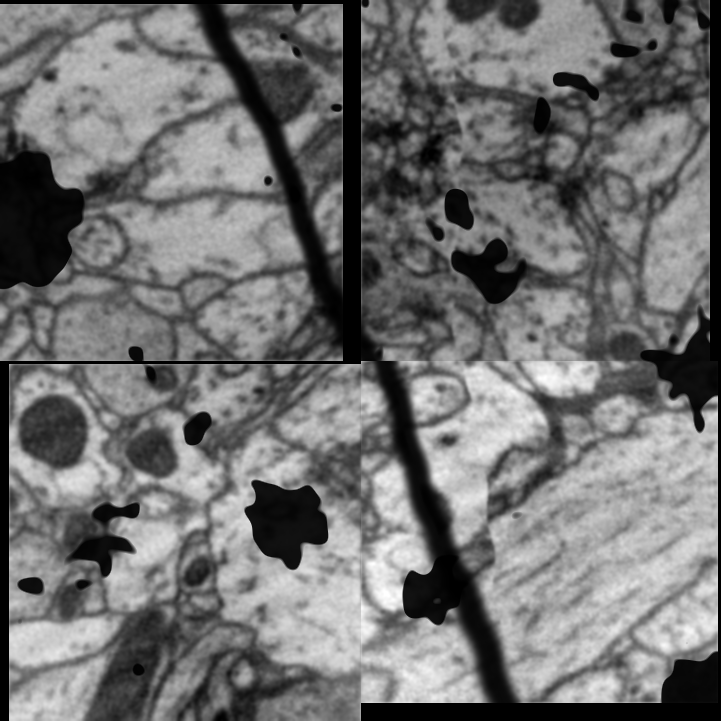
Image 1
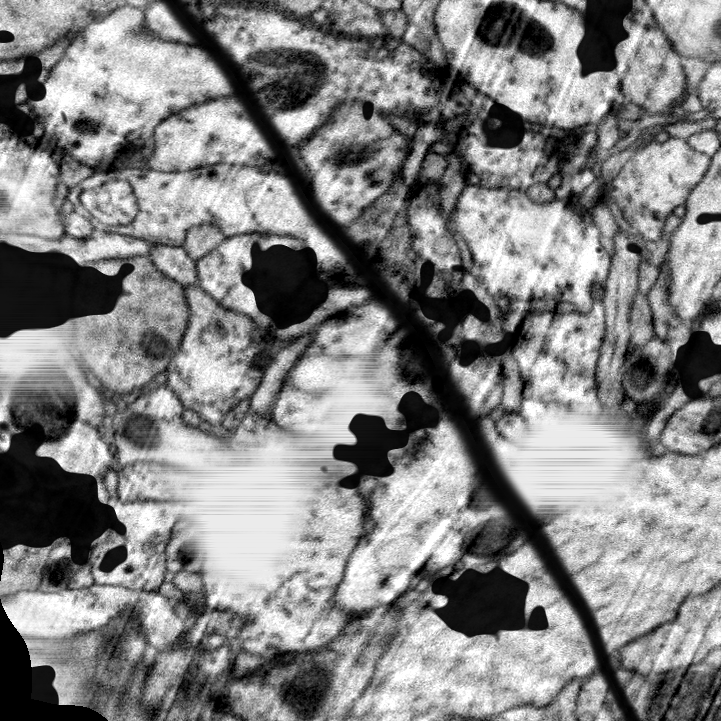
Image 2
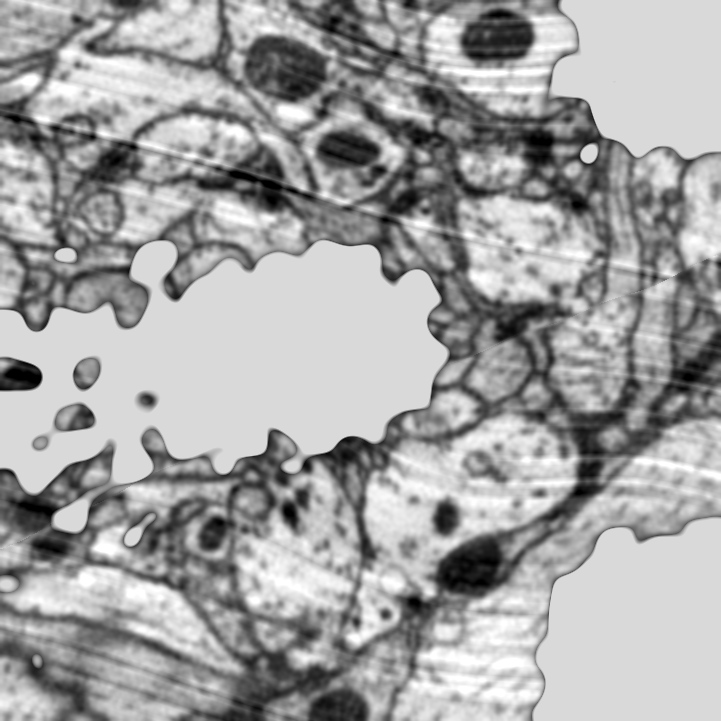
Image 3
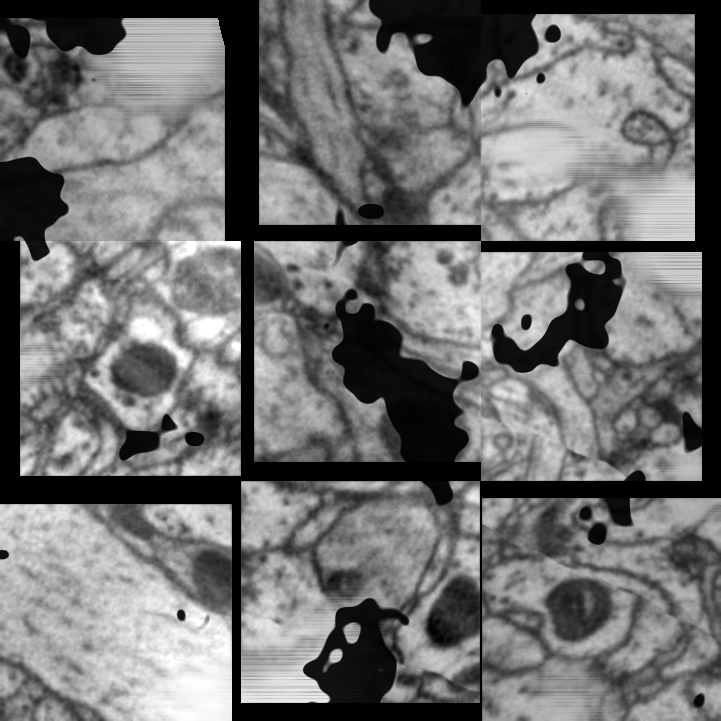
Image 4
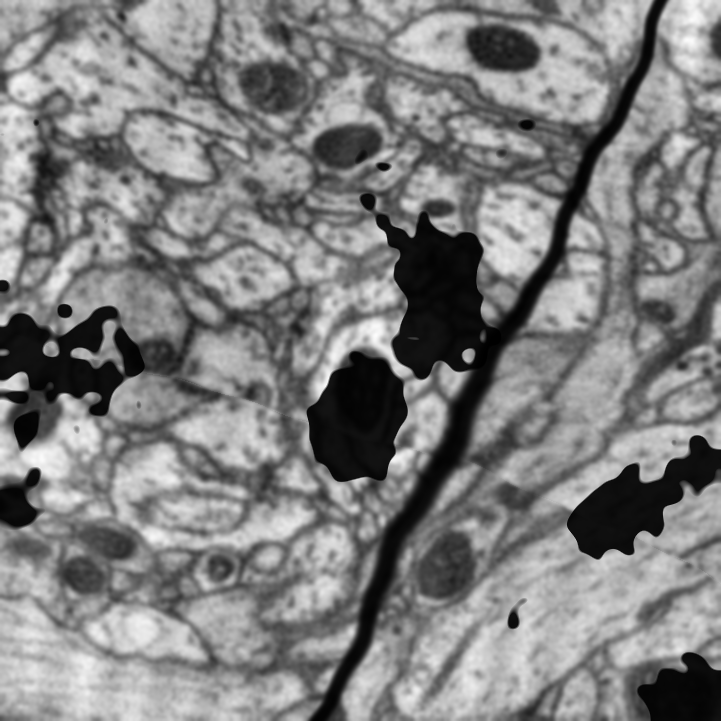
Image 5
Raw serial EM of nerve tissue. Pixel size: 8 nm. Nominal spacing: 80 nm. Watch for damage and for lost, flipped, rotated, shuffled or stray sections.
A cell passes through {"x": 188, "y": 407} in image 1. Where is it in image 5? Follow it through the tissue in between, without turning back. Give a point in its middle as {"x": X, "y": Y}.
{"x": 252, "y": 434}

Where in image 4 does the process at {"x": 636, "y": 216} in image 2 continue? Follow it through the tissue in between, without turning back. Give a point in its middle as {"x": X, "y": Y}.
{"x": 536, "y": 427}

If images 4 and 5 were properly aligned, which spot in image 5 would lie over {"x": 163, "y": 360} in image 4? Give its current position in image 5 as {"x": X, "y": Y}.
{"x": 327, "y": 144}

